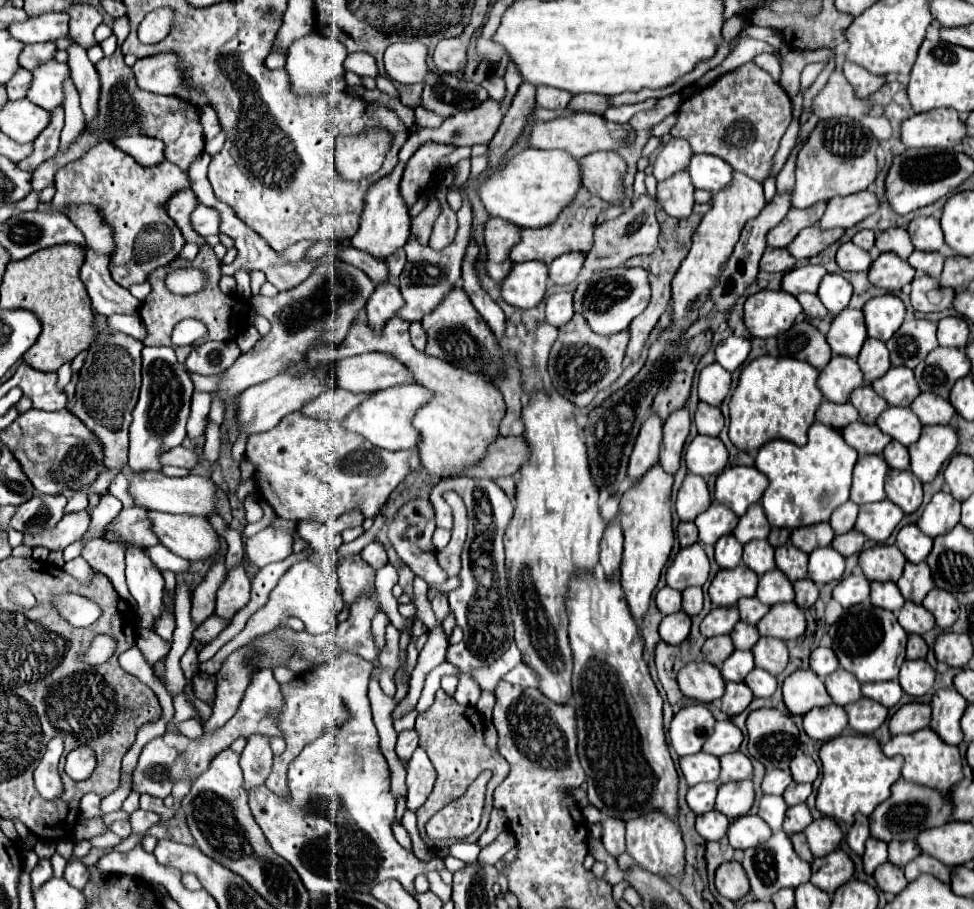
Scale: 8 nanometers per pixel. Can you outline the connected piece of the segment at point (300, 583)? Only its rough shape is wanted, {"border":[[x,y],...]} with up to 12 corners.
{"border":[[310,556],[250,616],[254,636],[296,616],[310,634],[338,626],[344,602]]}

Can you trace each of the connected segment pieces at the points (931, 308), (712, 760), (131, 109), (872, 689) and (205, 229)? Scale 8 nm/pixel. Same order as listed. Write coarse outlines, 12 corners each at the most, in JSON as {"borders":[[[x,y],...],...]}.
{"borders":[[[928,276],[912,280],[910,302],[918,312],[952,306],[954,292]],[[706,752],[680,758],[688,786],[714,782],[720,760]],[[120,48],[96,62],[102,138],[160,138],[188,170],[200,112],[138,88]],[[862,684],[862,694],[886,708],[898,704],[900,684]],[[208,206],[192,212],[200,236],[220,234],[220,212]]]}

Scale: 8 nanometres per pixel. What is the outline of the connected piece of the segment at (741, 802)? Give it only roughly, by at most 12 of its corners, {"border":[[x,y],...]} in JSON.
{"border":[[752,780],[718,788],[716,810],[730,820],[748,814],[754,802]]}

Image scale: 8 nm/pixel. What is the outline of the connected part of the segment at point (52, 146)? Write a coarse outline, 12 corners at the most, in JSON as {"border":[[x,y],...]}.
{"border":[[52,110],[52,122],[34,140],[34,152],[18,162],[22,170],[58,152],[64,110]]}

